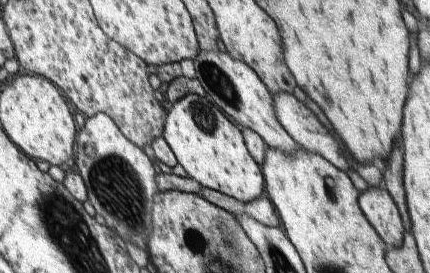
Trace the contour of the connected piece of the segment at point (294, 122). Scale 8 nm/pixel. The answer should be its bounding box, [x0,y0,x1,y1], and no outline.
[273,93,354,170]

